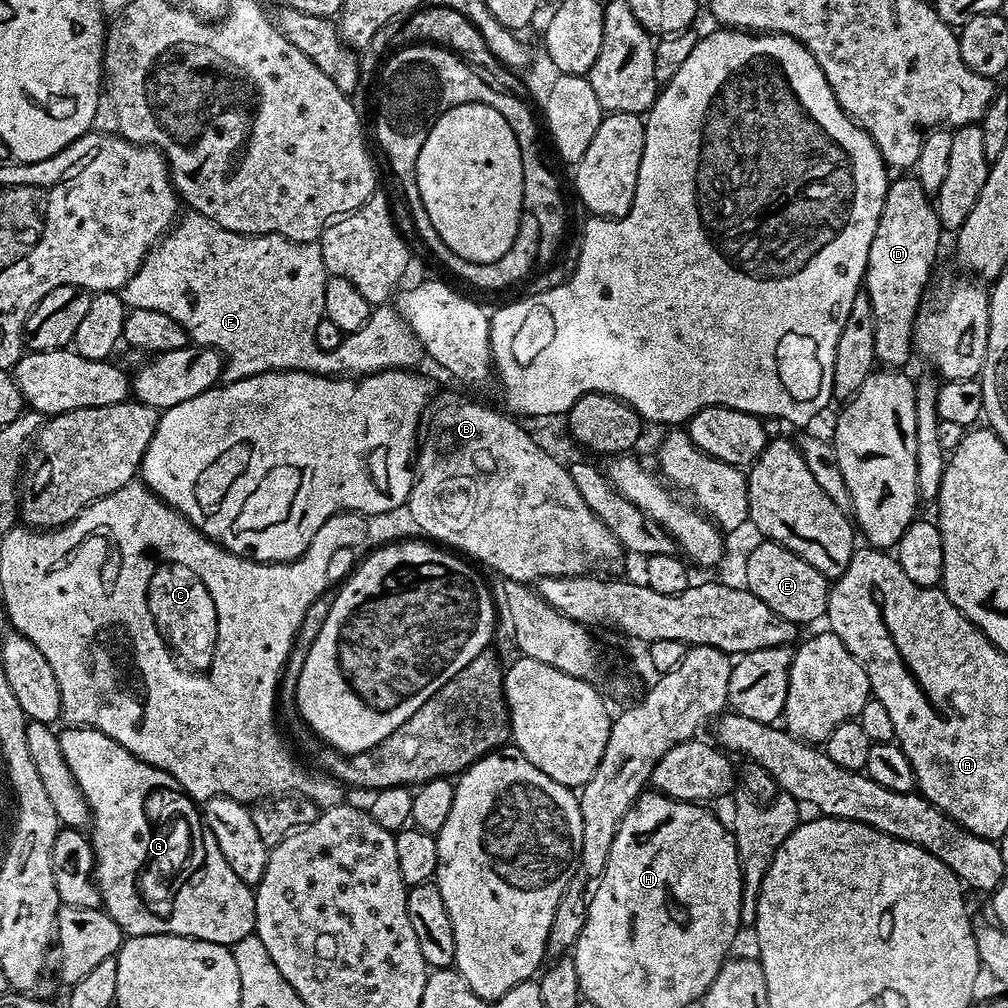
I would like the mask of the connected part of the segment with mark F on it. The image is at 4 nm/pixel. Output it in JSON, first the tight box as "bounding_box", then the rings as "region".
{"bounding_box":[119,211,424,377],"region":[[[189,211],[187,215],[188,216],[181,215],[175,227],[165,232],[164,235],[149,248],[148,256],[140,263],[138,271],[124,283],[124,287],[119,289],[119,293],[129,309],[145,308],[146,310],[158,310],[162,314],[174,318],[174,322],[178,322],[178,326],[182,326],[185,332],[187,332],[189,341],[191,341],[193,345],[214,348],[216,351],[223,354],[226,357],[227,367],[229,369],[232,367],[233,373],[231,375],[233,377],[254,376],[257,372],[271,372],[279,368],[295,370],[297,372],[315,372],[317,376],[331,376],[333,374],[361,376],[374,372],[384,372],[386,369],[402,368],[412,370],[417,367],[416,364],[420,360],[423,361],[424,351],[420,340],[413,334],[413,331],[409,328],[409,324],[402,319],[395,307],[388,304],[377,305],[359,330],[349,333],[347,338],[334,350],[324,351],[318,346],[318,342],[314,338],[314,330],[318,330],[318,322],[325,319],[324,291],[326,290],[326,282],[329,278],[329,274],[324,268],[322,250],[320,249],[319,243],[303,244],[302,242],[294,242],[290,238],[279,236],[278,234],[244,236],[240,232],[231,232],[222,226],[218,226],[210,218],[201,216],[199,212]]]}

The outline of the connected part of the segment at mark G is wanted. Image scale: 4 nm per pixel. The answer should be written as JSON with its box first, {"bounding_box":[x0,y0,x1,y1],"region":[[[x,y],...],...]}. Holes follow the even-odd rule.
{"bounding_box":[74,750,256,946],"region":[[[112,750],[116,752],[80,752],[74,756],[74,771],[76,781],[82,790],[82,794],[88,803],[90,813],[90,839],[92,842],[92,855],[94,857],[94,868],[98,873],[98,883],[100,885],[100,903],[104,911],[118,922],[121,932],[125,937],[129,936],[149,936],[150,934],[170,934],[171,936],[189,936],[191,940],[201,940],[202,942],[214,942],[225,946],[236,946],[239,940],[244,940],[247,936],[253,935],[256,926],[256,894],[253,885],[247,884],[243,880],[241,873],[235,868],[231,868],[222,856],[218,848],[214,834],[204,823],[201,809],[188,796],[176,792],[182,788],[181,781],[175,780],[169,772],[163,772],[160,768],[155,768],[153,764],[147,764],[145,760],[139,760],[133,752],[123,750]],[[116,868],[124,872],[129,868],[132,872],[141,872],[144,877],[140,880],[140,885],[135,888],[132,884],[116,884]]]}

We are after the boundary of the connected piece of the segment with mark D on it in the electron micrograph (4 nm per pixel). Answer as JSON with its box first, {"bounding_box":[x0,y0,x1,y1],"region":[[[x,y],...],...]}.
{"bounding_box":[862,178,940,369],"region":[[[915,178],[893,179],[882,206],[880,225],[874,230],[874,238],[870,242],[868,268],[862,285],[874,311],[876,359],[889,369],[903,369],[903,364],[914,356],[915,325],[930,284],[928,275],[936,260],[940,235],[940,220],[936,217],[929,193],[922,190]]]}

